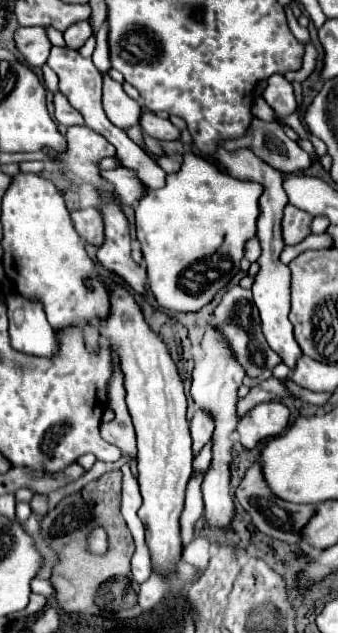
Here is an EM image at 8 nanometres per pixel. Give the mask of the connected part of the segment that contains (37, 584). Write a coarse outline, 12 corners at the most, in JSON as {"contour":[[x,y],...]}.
{"contour":[[32,580],[32,592],[52,596],[54,588],[48,580]]}

